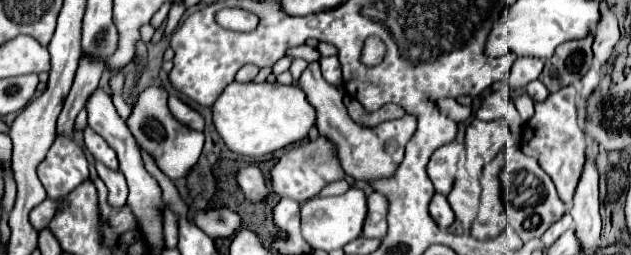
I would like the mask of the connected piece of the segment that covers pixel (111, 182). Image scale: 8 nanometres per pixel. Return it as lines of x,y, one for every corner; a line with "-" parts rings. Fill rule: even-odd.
97,163
97,173
109,189
109,203
111,207
125,207
127,205
127,183
121,171
111,171
105,165

